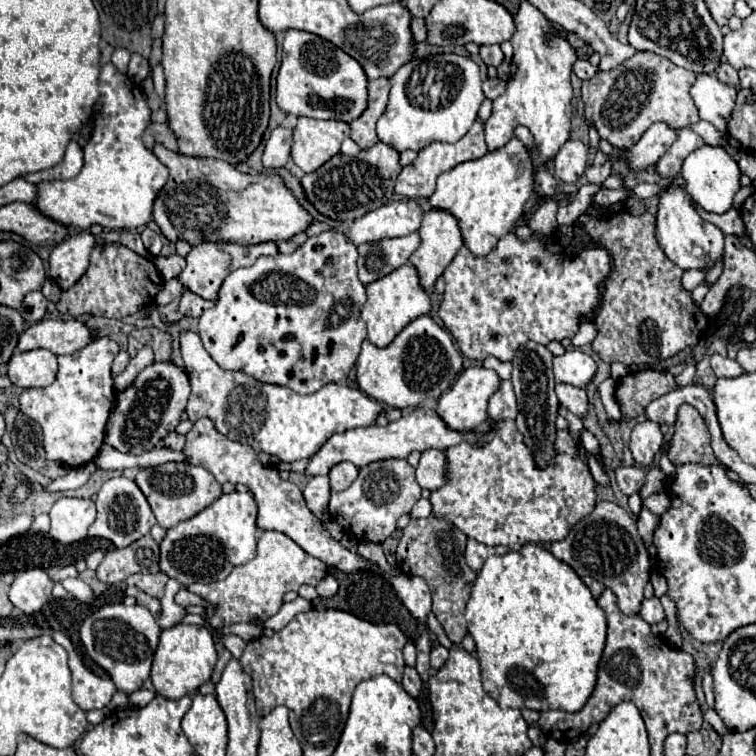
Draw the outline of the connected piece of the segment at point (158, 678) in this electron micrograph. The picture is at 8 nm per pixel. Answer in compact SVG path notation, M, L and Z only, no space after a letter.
M179 623L171 629L163 629L161 633L159 647L153 657L151 681L161 697L181 699L185 695L195 693L205 681L209 681L215 663L217 663L217 651L211 633L205 627Z

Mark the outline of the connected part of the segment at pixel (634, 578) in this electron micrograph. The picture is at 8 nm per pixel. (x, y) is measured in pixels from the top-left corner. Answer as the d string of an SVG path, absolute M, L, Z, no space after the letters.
M599 501L591 515L581 519L563 541L551 545L551 553L575 569L579 577L593 577L611 589L625 615L635 615L643 601L643 587L649 581L651 559L637 531L635 519L611 501Z

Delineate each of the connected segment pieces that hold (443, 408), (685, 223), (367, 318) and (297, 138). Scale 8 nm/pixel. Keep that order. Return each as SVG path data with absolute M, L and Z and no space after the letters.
M467 367L465 371L461 371L461 375L453 383L453 387L449 387L449 391L445 391L439 397L435 411L437 411L437 415L441 415L441 419L447 427L453 427L453 431L477 429L487 421L487 401L499 389L499 383L501 383L501 379L495 371L485 369L485 367Z
M667 187L659 195L659 211L657 211L657 227L655 227L657 243L665 251L665 255L679 265L681 269L695 267L711 267L715 259L723 257L723 239L725 235L711 223L699 217L693 203L685 197L683 187Z
M409 263L395 269L393 273L385 275L385 277L369 283L365 289L367 289L367 301L361 309L361 317L367 323L367 331L369 331L367 339L377 347L387 347L405 325L409 325L413 319L417 319L421 315L427 315L431 309L429 295L421 289L417 271Z
M299 117L293 131L291 157L303 173L311 173L339 153L345 137L349 137L349 125L343 121Z

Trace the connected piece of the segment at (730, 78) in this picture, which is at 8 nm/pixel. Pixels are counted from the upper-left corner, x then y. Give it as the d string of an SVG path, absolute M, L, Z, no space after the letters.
M721 59L719 67L717 67L717 77L729 85L739 85L739 77L737 77L737 69L733 69L725 59Z

